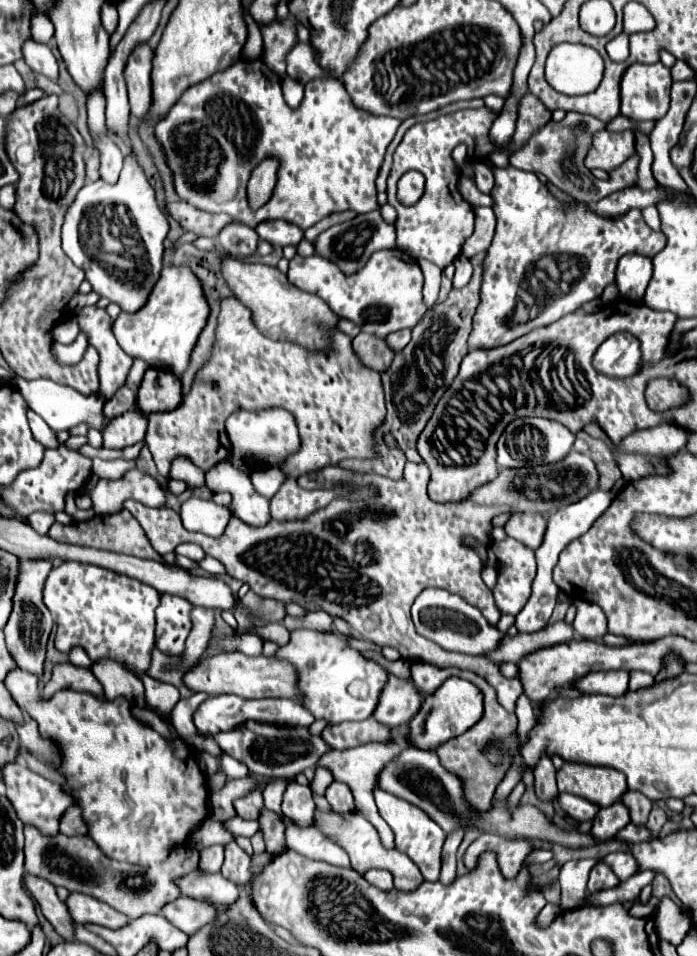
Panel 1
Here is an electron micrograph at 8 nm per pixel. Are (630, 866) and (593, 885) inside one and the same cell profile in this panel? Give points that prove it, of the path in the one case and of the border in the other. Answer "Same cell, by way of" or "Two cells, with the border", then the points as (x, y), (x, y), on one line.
Two cells, with the border (603, 859), (612, 868), (612, 871), (614, 871), (616, 877), (618, 877), (618, 879), (621, 882)

